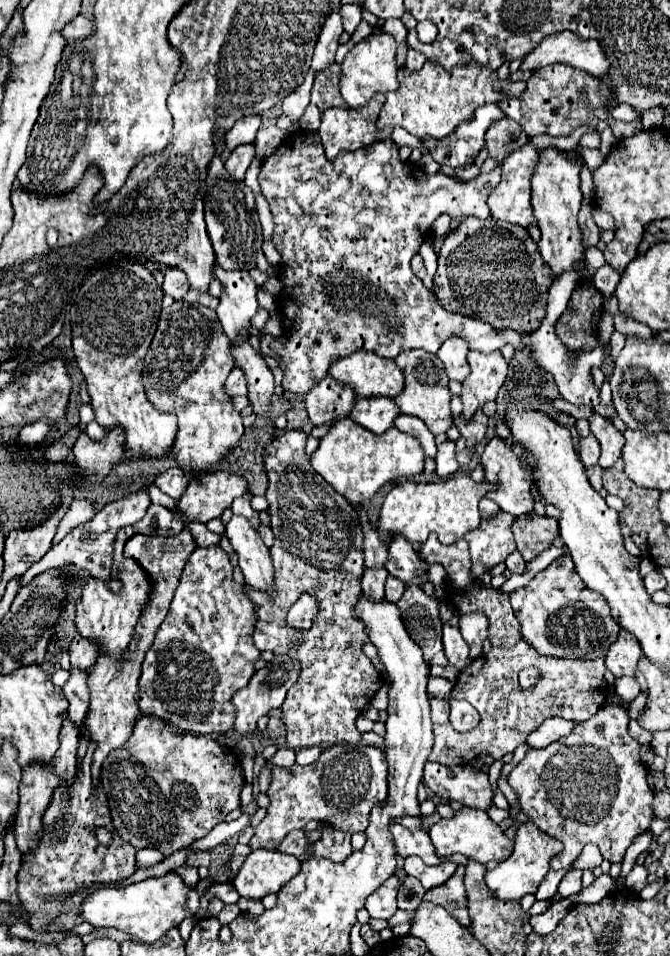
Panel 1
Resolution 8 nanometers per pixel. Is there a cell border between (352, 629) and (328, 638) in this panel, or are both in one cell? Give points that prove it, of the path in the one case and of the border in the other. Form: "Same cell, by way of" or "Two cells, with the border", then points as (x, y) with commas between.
Same cell, by way of (340, 636)

